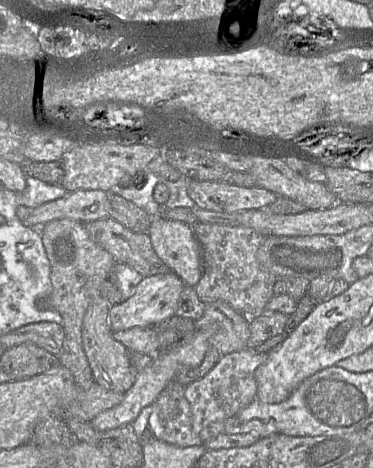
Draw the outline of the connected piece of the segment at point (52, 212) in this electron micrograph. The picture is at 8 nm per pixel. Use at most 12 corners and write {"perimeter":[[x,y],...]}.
{"perimeter":[[77,190],[35,208],[19,206],[31,228],[58,219],[111,217],[110,193]]}

